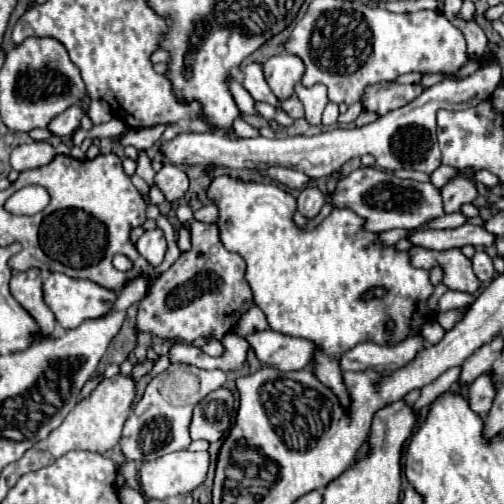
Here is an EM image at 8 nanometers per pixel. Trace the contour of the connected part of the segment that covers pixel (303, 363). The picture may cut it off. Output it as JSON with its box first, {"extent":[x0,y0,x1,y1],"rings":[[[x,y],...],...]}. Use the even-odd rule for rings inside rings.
{"extent":[244,330,312,372],"rings":[[[274,330],[254,332],[254,334],[248,334],[244,338],[262,364],[276,366],[278,370],[284,370],[284,372],[308,368],[308,358],[312,358],[312,342],[304,342],[302,338],[290,338],[290,336],[284,336],[284,334],[276,334]]]}

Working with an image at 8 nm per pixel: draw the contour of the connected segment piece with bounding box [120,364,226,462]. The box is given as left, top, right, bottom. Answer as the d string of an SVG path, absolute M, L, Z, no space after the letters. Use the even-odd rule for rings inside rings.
M172 364L166 372L154 376L124 424L120 440L124 456L138 462L144 458L160 458L164 454L188 448L188 422L192 416L192 408L196 406L196 402L204 400L206 394L220 388L224 380L226 374L222 370L200 370L188 364Z

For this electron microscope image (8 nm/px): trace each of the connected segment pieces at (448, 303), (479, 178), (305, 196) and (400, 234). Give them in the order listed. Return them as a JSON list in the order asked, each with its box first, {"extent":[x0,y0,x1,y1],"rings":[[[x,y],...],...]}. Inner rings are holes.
[{"extent":[438,290,476,310],"rings":[[[448,290],[440,300],[438,306],[440,310],[454,310],[454,308],[466,308],[474,302],[476,298],[468,292],[456,292],[456,290]]]},{"extent":[472,170,500,186],"rings":[[[478,170],[478,172],[474,172],[472,180],[474,180],[476,184],[484,184],[484,186],[496,186],[496,184],[500,184],[500,180],[498,180],[492,172],[488,172],[488,170]]]},{"extent":[298,186,326,218],"rings":[[[306,186],[300,190],[300,196],[298,196],[298,212],[302,212],[308,218],[314,218],[324,206],[324,202],[326,202],[324,194],[318,186]]]},{"extent":[380,230,414,246],"rings":[[[388,230],[388,232],[382,232],[380,238],[382,238],[382,242],[384,242],[386,246],[390,246],[390,244],[396,244],[398,240],[410,236],[412,232],[414,232],[414,230]]]}]

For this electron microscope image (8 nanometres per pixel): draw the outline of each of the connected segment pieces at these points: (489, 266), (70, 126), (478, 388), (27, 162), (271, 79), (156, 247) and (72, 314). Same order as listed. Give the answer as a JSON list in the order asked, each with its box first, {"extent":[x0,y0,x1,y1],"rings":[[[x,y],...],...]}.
[{"extent":[472,250,496,282],"rings":[[[478,250],[472,258],[472,266],[474,266],[474,274],[486,282],[486,280],[492,280],[496,270],[494,270],[494,264],[492,264],[492,258],[484,252],[484,250]]]},{"extent":[48,106,84,136],"rings":[[[70,106],[66,108],[62,114],[58,114],[50,124],[48,124],[48,130],[54,134],[54,136],[70,136],[76,132],[76,128],[80,126],[80,118],[84,116],[82,108],[80,106]]]},{"extent":[468,372,496,416],"rings":[[[486,372],[480,378],[476,378],[474,384],[468,388],[468,400],[472,402],[472,410],[484,416],[490,412],[494,396],[496,396],[496,386],[492,382],[492,372]]]},{"extent":[10,142,56,172],"rings":[[[30,142],[30,144],[20,144],[12,150],[10,154],[10,164],[14,170],[22,172],[22,170],[32,170],[32,168],[40,168],[46,166],[54,160],[56,150],[50,142]]]},{"extent":[264,54,304,98],"rings":[[[278,54],[266,60],[264,76],[278,98],[290,98],[296,82],[304,74],[304,62],[294,54]]]},{"extent":[136,228,166,266],"rings":[[[160,228],[146,230],[146,232],[140,236],[140,240],[136,242],[136,248],[138,248],[138,252],[140,252],[152,266],[162,264],[164,254],[166,254],[166,238],[164,238],[164,232],[162,232]]]},{"extent":[44,272,118,330],"rings":[[[50,272],[44,280],[44,302],[54,312],[56,322],[66,330],[78,328],[84,320],[96,320],[96,318],[106,316],[112,310],[116,298],[118,296],[114,290],[108,290],[108,288],[104,288],[96,282],[84,280],[84,278],[70,278],[60,272]]]}]

